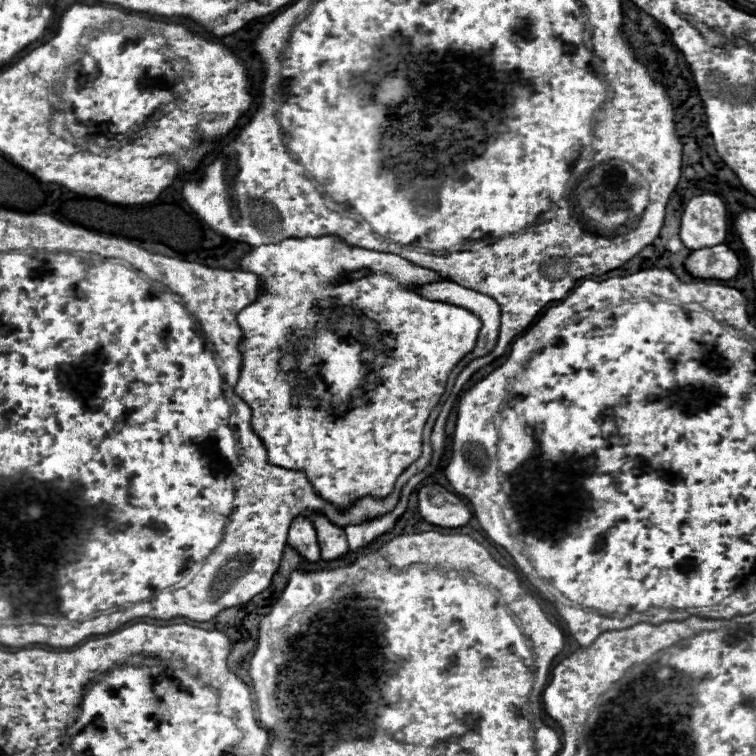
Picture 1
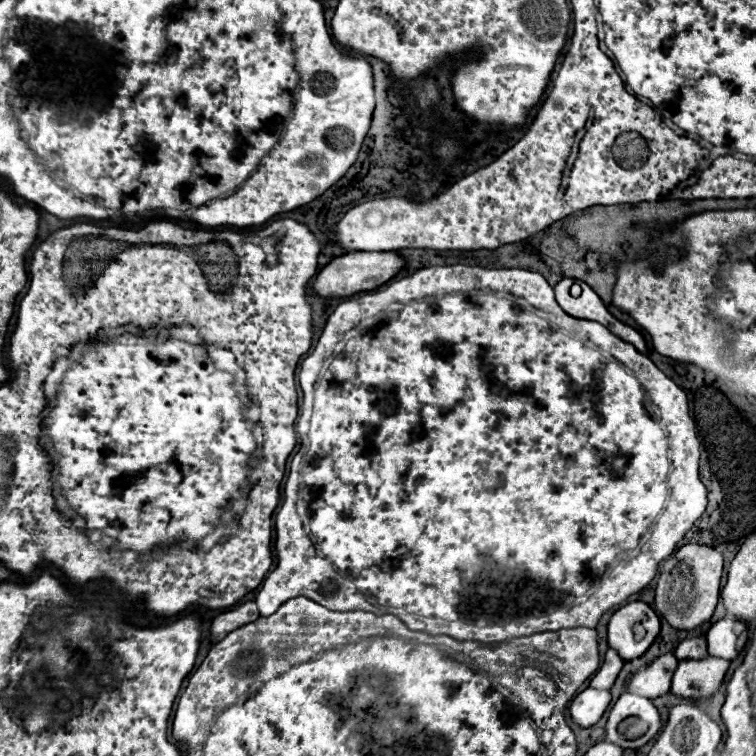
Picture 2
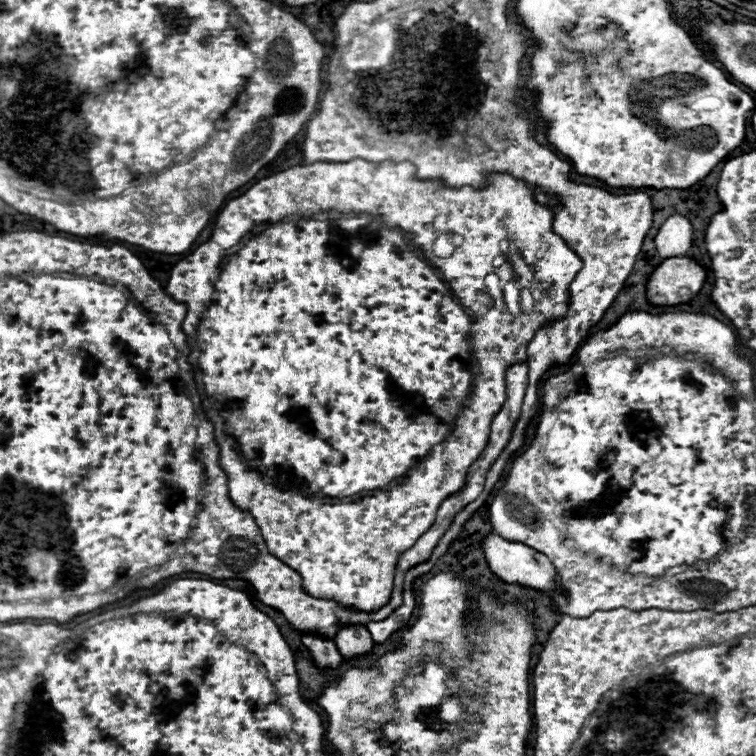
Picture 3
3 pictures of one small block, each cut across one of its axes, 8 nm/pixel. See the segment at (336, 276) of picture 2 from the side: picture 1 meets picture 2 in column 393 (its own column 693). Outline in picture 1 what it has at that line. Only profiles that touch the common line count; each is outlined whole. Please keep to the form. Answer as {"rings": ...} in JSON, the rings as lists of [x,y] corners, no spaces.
{"rings":[[[724,244],[712,246],[710,250],[694,250],[684,260],[686,272],[694,278],[718,278],[730,280],[740,270],[738,256]]]}

